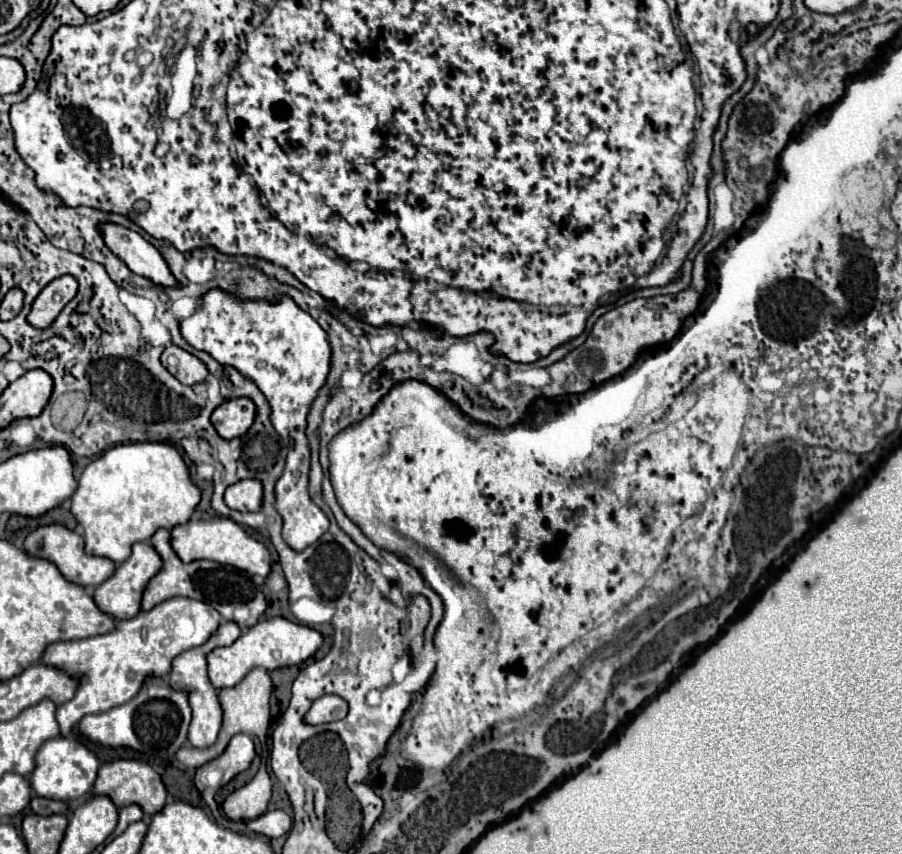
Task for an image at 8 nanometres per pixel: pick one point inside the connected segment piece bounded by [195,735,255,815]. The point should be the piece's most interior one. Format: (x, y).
(210, 778)

